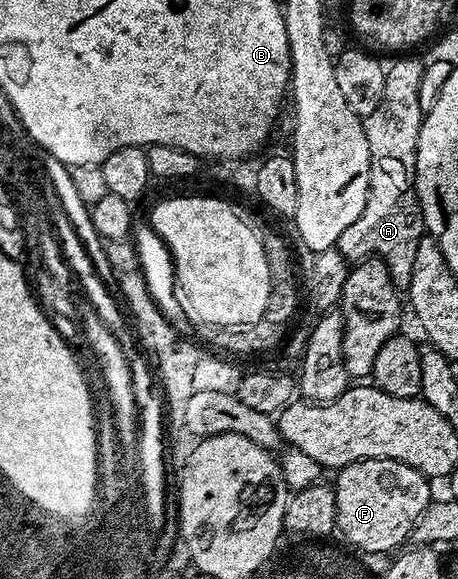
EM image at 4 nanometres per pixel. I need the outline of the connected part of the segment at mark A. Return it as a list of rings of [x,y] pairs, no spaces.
[[[404,57],[387,66],[382,101],[373,114],[363,118],[366,143],[370,147],[366,207],[362,207],[362,215],[338,235],[334,246],[349,263],[367,261],[369,257],[385,261],[392,282],[401,291],[407,290],[418,243],[426,236],[424,216],[416,198],[416,144],[425,115],[418,107],[418,83],[422,83],[424,66],[425,62],[416,57]]]

